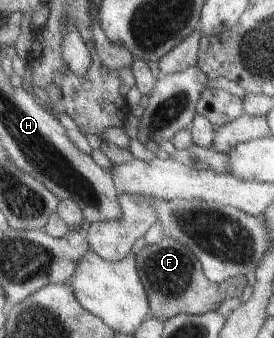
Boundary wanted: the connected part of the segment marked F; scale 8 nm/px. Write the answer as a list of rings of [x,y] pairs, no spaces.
[[[165,236],[160,242],[143,246],[134,254],[134,261],[147,297],[149,315],[159,320],[167,320],[179,313],[196,315],[214,311],[225,298],[239,298],[247,284],[244,276],[234,276],[219,284],[212,283],[203,276],[198,258],[189,248]]]

